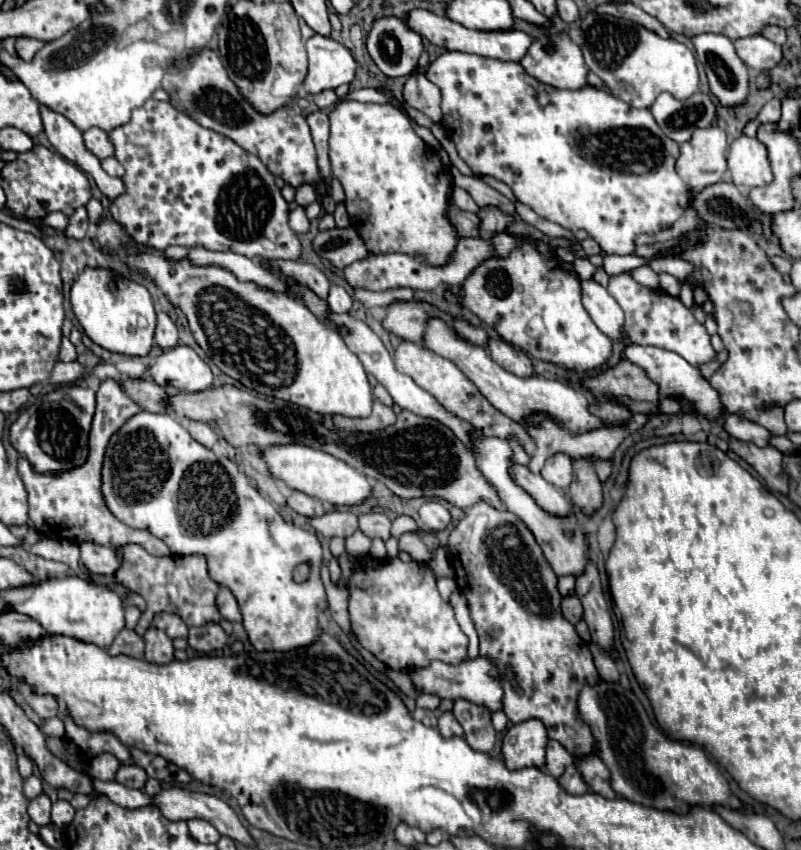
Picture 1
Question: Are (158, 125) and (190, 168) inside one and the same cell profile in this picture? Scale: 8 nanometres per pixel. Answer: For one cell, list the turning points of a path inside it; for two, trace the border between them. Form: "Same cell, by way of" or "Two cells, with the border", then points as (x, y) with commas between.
Same cell, by way of (174, 128), (187, 163)

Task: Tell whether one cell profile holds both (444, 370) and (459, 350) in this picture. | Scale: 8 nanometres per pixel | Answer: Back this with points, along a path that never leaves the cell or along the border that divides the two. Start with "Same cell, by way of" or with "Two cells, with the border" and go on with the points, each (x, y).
Two cells, with the border (423, 346), (455, 363), (460, 368), (460, 371), (476, 385), (480, 393), (497, 409), (497, 412), (509, 417)

